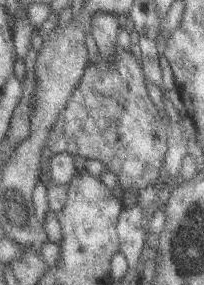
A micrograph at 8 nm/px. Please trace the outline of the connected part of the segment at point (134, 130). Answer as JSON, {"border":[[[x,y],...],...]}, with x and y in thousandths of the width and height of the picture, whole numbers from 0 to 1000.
{"border":[[[632,95],[588,98],[574,116],[549,218],[485,214],[466,232],[446,232],[436,221],[412,232],[382,291],[363,298],[353,326],[333,333],[314,375],[284,389],[284,414],[240,453],[245,467],[225,481],[216,516],[196,523],[186,628],[216,646],[216,656],[250,642],[245,607],[235,607],[235,547],[255,547],[255,540],[382,544],[382,551],[490,565],[525,600],[569,614],[574,653],[652,684],[711,660],[716,649],[750,649],[755,632],[779,618],[799,540],[814,530],[809,449],[765,375],[725,344],[691,235],[637,186],[637,158]]]}

